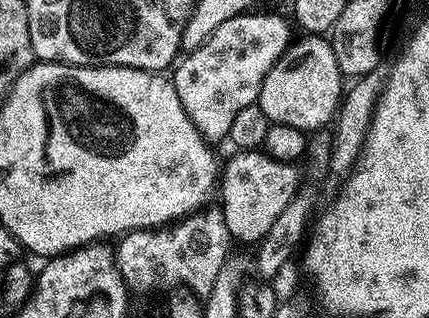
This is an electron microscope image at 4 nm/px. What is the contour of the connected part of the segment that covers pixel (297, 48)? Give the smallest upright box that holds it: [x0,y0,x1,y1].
[258,34,346,134]

